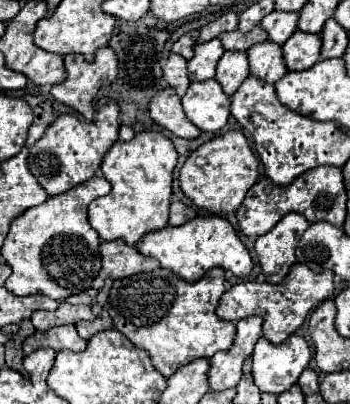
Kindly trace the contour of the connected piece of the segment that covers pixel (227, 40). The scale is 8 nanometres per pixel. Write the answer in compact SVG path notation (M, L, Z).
M254 26L252 32L222 32L222 36L218 36L224 50L240 50L240 52L246 52L250 46L254 44L260 44L260 42L266 42L268 40L268 34L260 28L260 26Z

